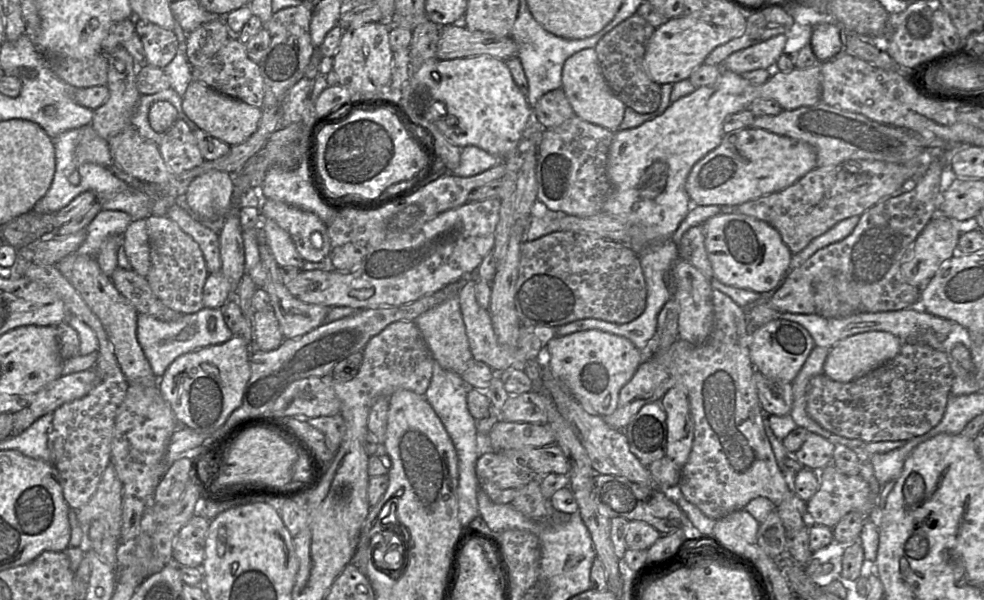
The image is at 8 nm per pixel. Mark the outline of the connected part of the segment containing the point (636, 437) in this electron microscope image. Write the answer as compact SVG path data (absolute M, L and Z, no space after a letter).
M659 402L644 405L625 427L631 452L646 467L666 456L666 413Z

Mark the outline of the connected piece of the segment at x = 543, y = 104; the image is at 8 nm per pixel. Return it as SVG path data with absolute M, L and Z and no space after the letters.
M562 88L547 92L532 110L536 122L543 129L559 126L576 116Z

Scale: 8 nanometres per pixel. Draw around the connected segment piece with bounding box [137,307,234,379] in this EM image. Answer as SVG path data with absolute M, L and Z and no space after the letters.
M204 307L196 313L182 314L179 319L171 322L144 313L138 314L137 318L137 340L158 379L179 356L209 345L225 343L233 336L221 308Z

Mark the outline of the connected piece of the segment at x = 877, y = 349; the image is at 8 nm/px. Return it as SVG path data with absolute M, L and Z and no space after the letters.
M884 331L861 333L845 338L829 349L823 373L837 382L853 381L896 356L902 344L898 337Z

